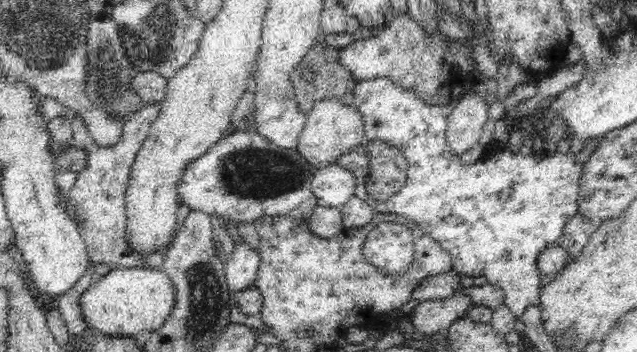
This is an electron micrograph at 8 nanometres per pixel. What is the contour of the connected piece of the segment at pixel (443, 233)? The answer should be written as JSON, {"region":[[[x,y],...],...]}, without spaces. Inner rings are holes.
{"region":[[[377,78],[374,80],[367,80],[363,82],[358,82],[354,90],[354,106],[359,110],[359,113],[362,114],[364,119],[365,126],[365,141],[366,143],[357,145],[353,150],[349,150],[347,154],[339,156],[335,163],[341,165],[345,169],[353,172],[355,175],[355,181],[357,181],[356,191],[358,198],[361,197],[362,200],[369,204],[375,212],[381,213],[393,213],[394,215],[405,216],[405,218],[411,219],[416,223],[418,229],[422,232],[427,233],[431,238],[437,240],[439,244],[452,256],[452,270],[457,271],[461,275],[465,274],[472,277],[485,277],[489,284],[497,285],[499,288],[505,291],[505,300],[504,303],[513,311],[513,314],[519,318],[527,310],[527,306],[538,306],[541,304],[539,301],[541,294],[541,273],[537,269],[537,258],[544,248],[548,246],[555,245],[556,242],[561,238],[563,234],[563,228],[565,228],[565,222],[569,218],[578,214],[579,211],[579,178],[581,178],[581,170],[583,170],[583,164],[589,160],[591,152],[597,148],[600,140],[584,140],[584,147],[580,152],[570,152],[562,154],[559,151],[553,152],[551,155],[545,155],[545,153],[536,154],[529,152],[527,149],[518,153],[510,153],[507,148],[504,146],[494,145],[495,150],[490,155],[483,155],[481,160],[476,163],[465,163],[461,161],[461,157],[446,144],[446,127],[448,126],[448,119],[452,111],[452,106],[449,105],[427,105],[425,102],[418,99],[417,95],[413,91],[403,89],[400,85],[395,85],[391,80],[387,78]],[[374,142],[389,143],[393,147],[399,147],[399,151],[403,151],[403,155],[407,157],[409,161],[408,164],[408,177],[406,178],[403,188],[397,194],[393,194],[389,200],[385,202],[378,202],[374,200],[364,189],[363,183],[365,178],[369,176],[369,160],[371,159],[370,148],[371,144]]]}

